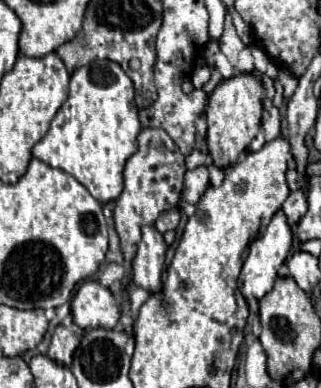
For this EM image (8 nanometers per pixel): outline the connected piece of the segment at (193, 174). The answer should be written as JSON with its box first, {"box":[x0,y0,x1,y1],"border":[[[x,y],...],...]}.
{"box":[183,167,209,203],"border":[[[197,167],[193,171],[185,173],[185,187],[183,187],[183,199],[187,203],[199,203],[201,195],[209,187],[209,173],[205,167]]]}

